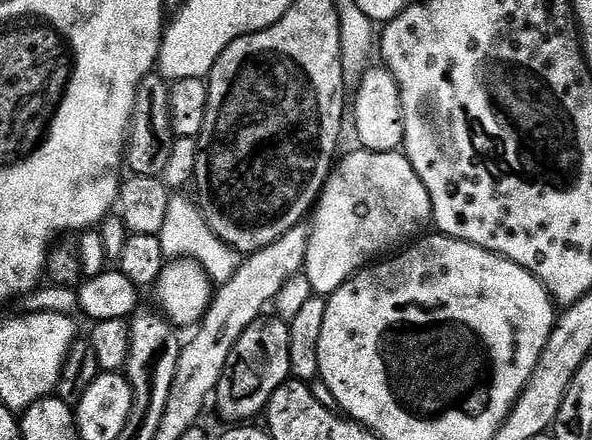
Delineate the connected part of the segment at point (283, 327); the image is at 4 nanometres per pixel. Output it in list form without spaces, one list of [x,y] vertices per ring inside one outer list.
[[[271,315],[252,323],[233,347],[219,381],[217,398],[227,417],[255,417],[264,412],[267,400],[292,376],[291,327],[278,316]]]

